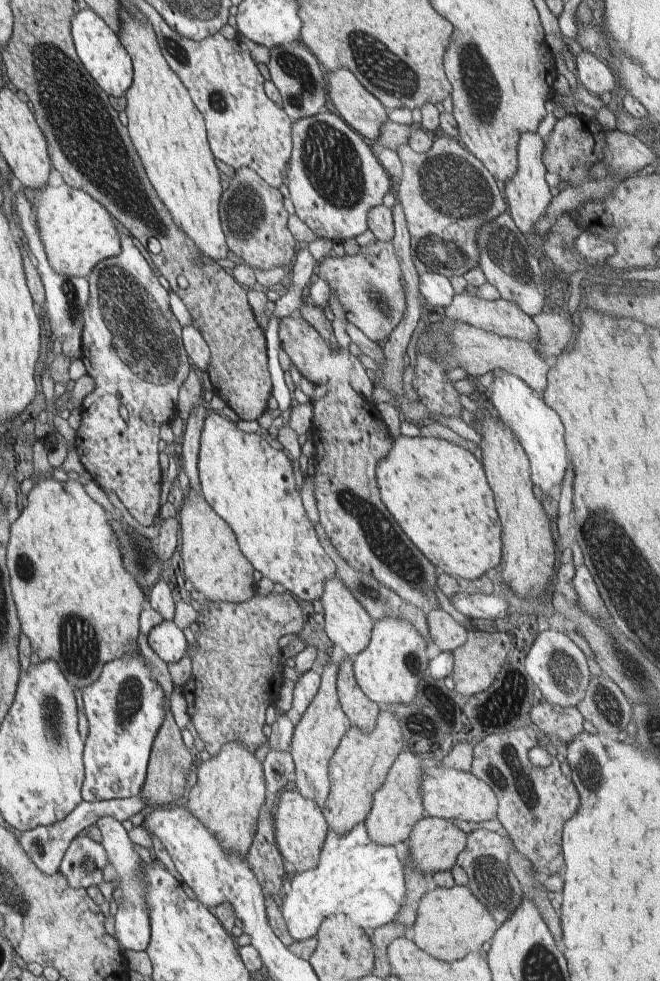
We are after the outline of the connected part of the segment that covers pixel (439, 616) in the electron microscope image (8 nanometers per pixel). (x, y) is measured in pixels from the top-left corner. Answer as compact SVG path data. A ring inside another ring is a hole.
M432 609L426 615L430 638L441 652L452 653L466 644L468 630L444 609Z

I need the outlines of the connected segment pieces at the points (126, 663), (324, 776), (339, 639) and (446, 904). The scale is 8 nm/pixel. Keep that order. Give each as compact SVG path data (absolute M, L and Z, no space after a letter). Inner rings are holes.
M140 651L107 662L100 676L82 689L89 733L83 748L84 801L128 799L141 794L152 745L165 721L164 690Z
M330 664L319 669L321 673L319 691L295 726L291 747L288 750L295 764L295 779L292 782L292 787L305 799L314 801L321 809L325 808L331 789L329 777L330 759L336 752L342 737L351 727L350 719L345 715L338 698L338 667Z
M334 575L325 580L321 598L325 615L325 631L334 645L343 648L350 658L354 658L361 650L368 646L374 622L366 609L353 597L351 590L343 580Z
M433 886L420 900L417 918L409 931L409 937L430 956L453 963L470 953L480 951L484 942L490 942L497 928L490 910L472 894L468 886Z

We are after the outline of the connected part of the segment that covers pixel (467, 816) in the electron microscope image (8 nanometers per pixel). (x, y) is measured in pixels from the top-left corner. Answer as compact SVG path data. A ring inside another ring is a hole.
M430 760L421 780L424 816L443 819L459 818L466 822L484 822L497 818L498 797L496 793L471 772L447 769Z

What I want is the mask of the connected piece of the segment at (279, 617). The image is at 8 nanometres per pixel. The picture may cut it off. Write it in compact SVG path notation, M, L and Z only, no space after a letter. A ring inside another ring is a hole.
M271 591L266 596L255 594L252 598L245 600L241 603L231 603L226 601L220 601L218 603L211 601L210 599L202 598L202 610L197 613L197 624L199 626L198 632L195 634L196 639L196 649L189 647L187 650L188 656L192 661L192 675L189 680L182 687L182 694L187 702L187 712L194 724L198 736L204 742L204 748L209 752L213 757L216 755L224 745L228 743L241 743L244 745L250 752L254 753L262 744L267 741L268 738L268 729L265 724L266 720L266 710L268 706L275 706L279 698L280 687L284 680L283 675L283 666L280 663L280 656L283 652L282 647L278 645L280 638L284 638L286 634L296 634L296 635L305 635L309 633L309 623L305 619L304 614L302 613L302 608L298 605L296 597L289 593L288 591L283 593L278 593Z

